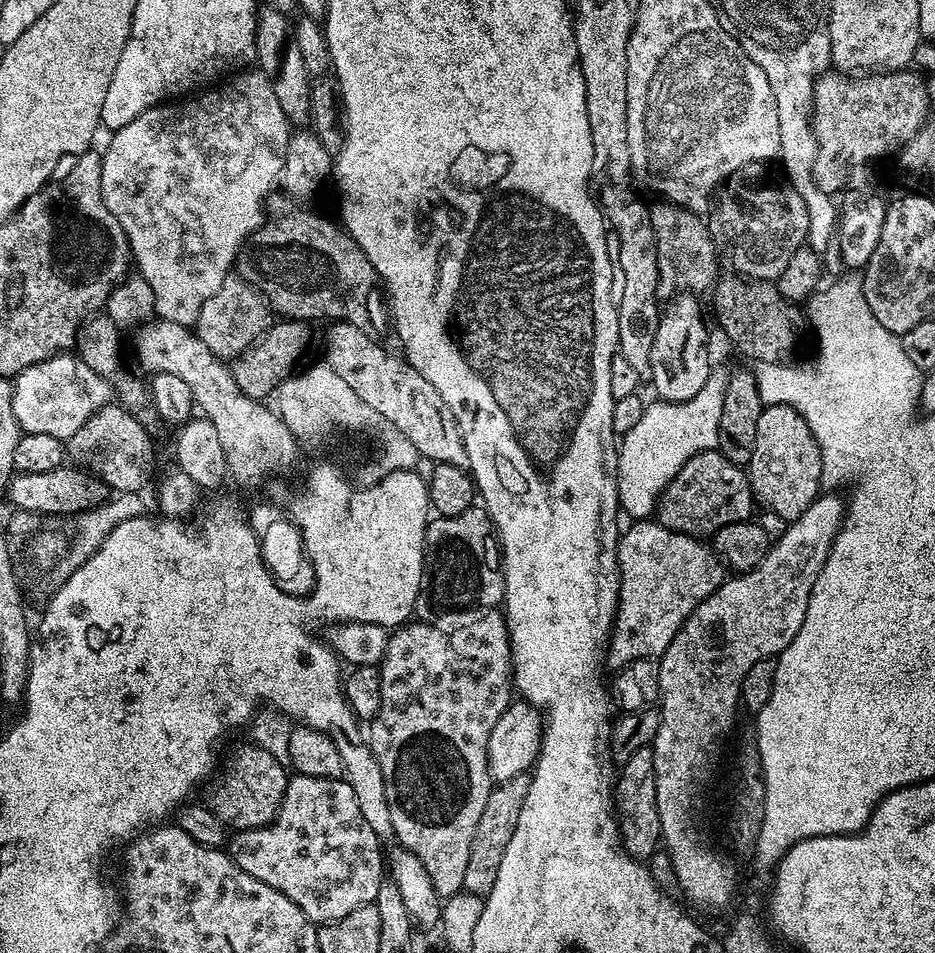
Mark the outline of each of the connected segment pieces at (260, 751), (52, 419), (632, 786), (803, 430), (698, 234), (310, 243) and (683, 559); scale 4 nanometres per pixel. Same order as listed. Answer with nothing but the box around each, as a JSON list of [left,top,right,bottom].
[[210,742,289,829],[14,354,84,442],[614,747,661,862],[746,404,821,522],[650,202,718,298],[254,216,378,333],[606,522,726,670]]

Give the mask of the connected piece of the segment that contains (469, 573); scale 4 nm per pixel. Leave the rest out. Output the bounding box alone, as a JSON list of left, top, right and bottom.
[424,506,504,612]

